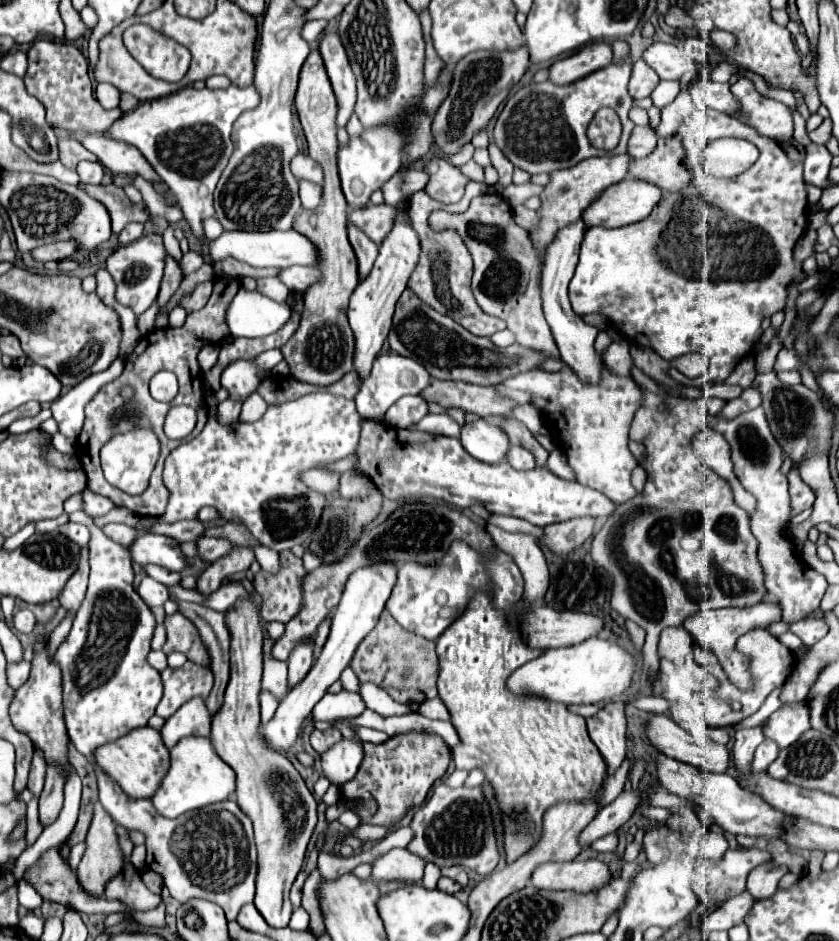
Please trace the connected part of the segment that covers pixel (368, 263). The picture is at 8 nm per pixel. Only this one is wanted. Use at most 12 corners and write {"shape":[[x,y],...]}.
{"shape":[[347,224],[349,242],[359,260],[359,278],[367,278],[379,246],[355,224]]}

